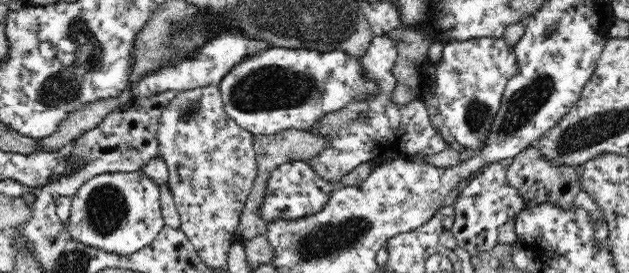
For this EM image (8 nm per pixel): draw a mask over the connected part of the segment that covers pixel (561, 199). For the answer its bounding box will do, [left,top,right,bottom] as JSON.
[507,139,582,209]

